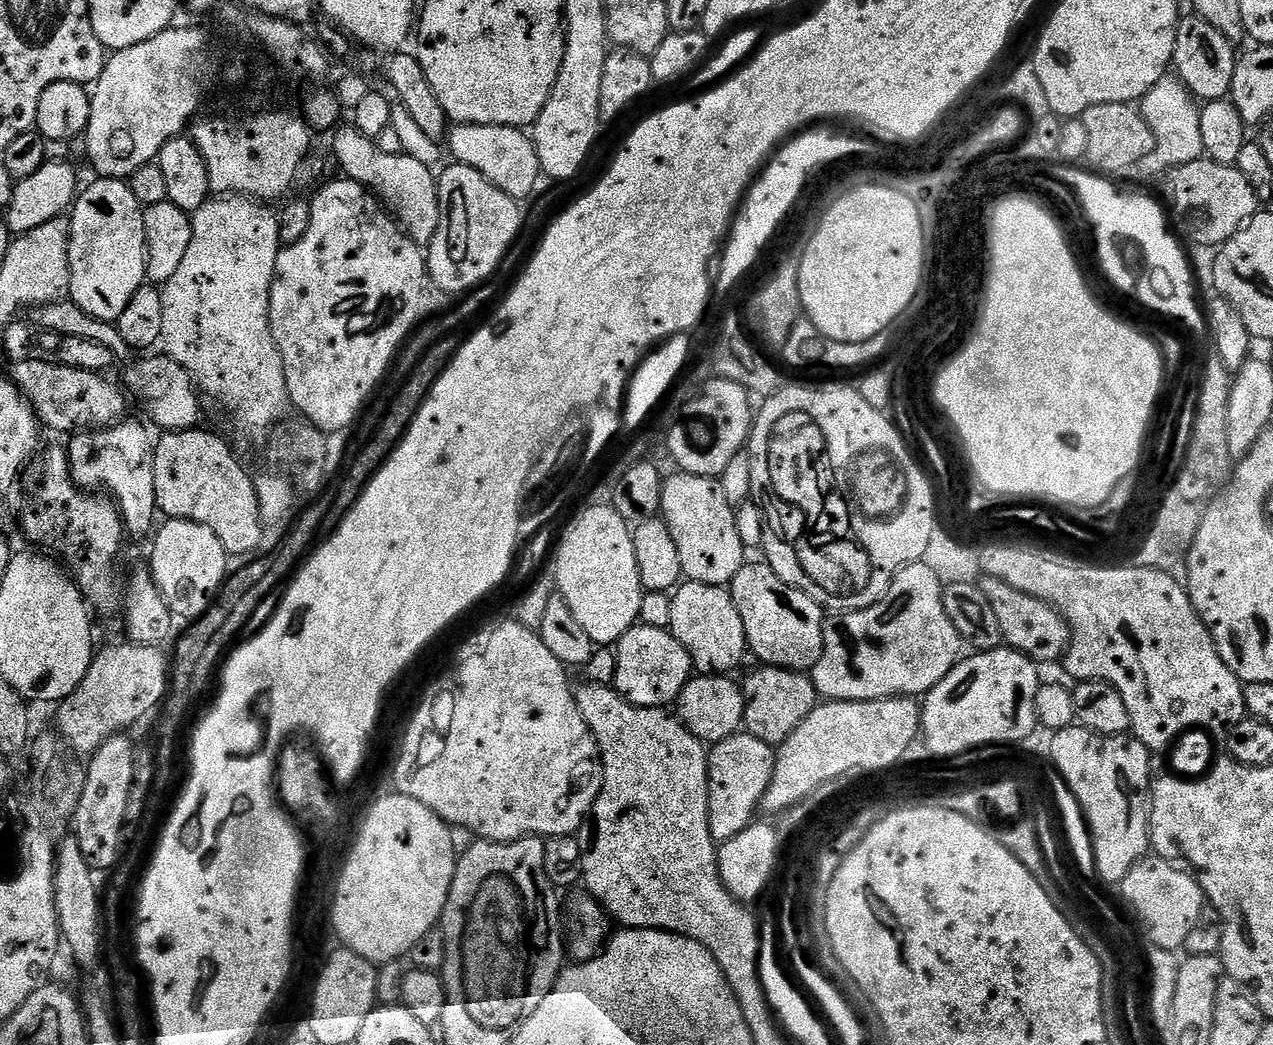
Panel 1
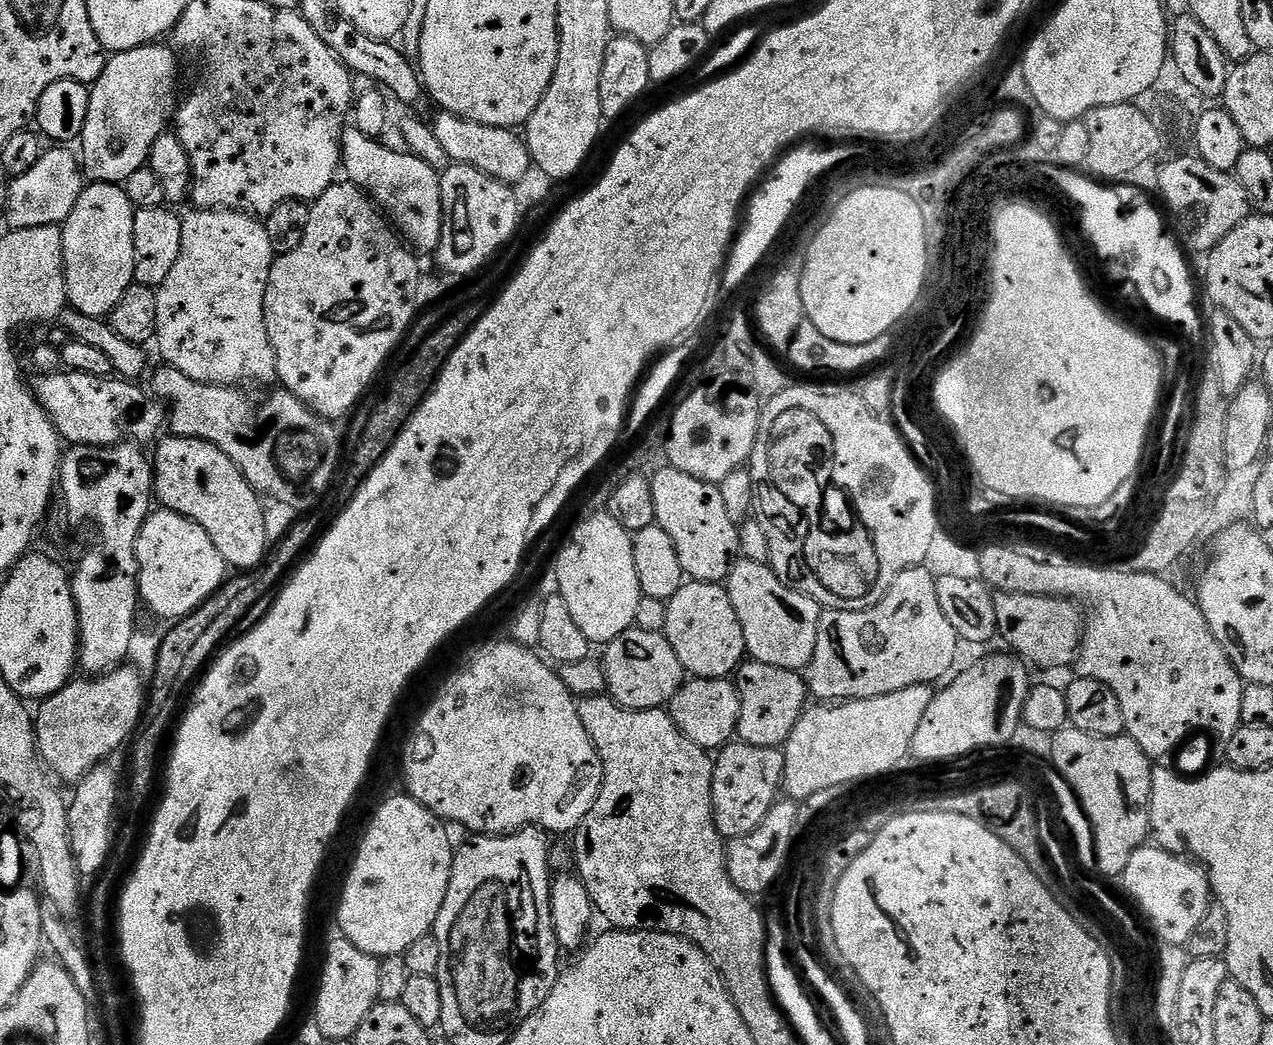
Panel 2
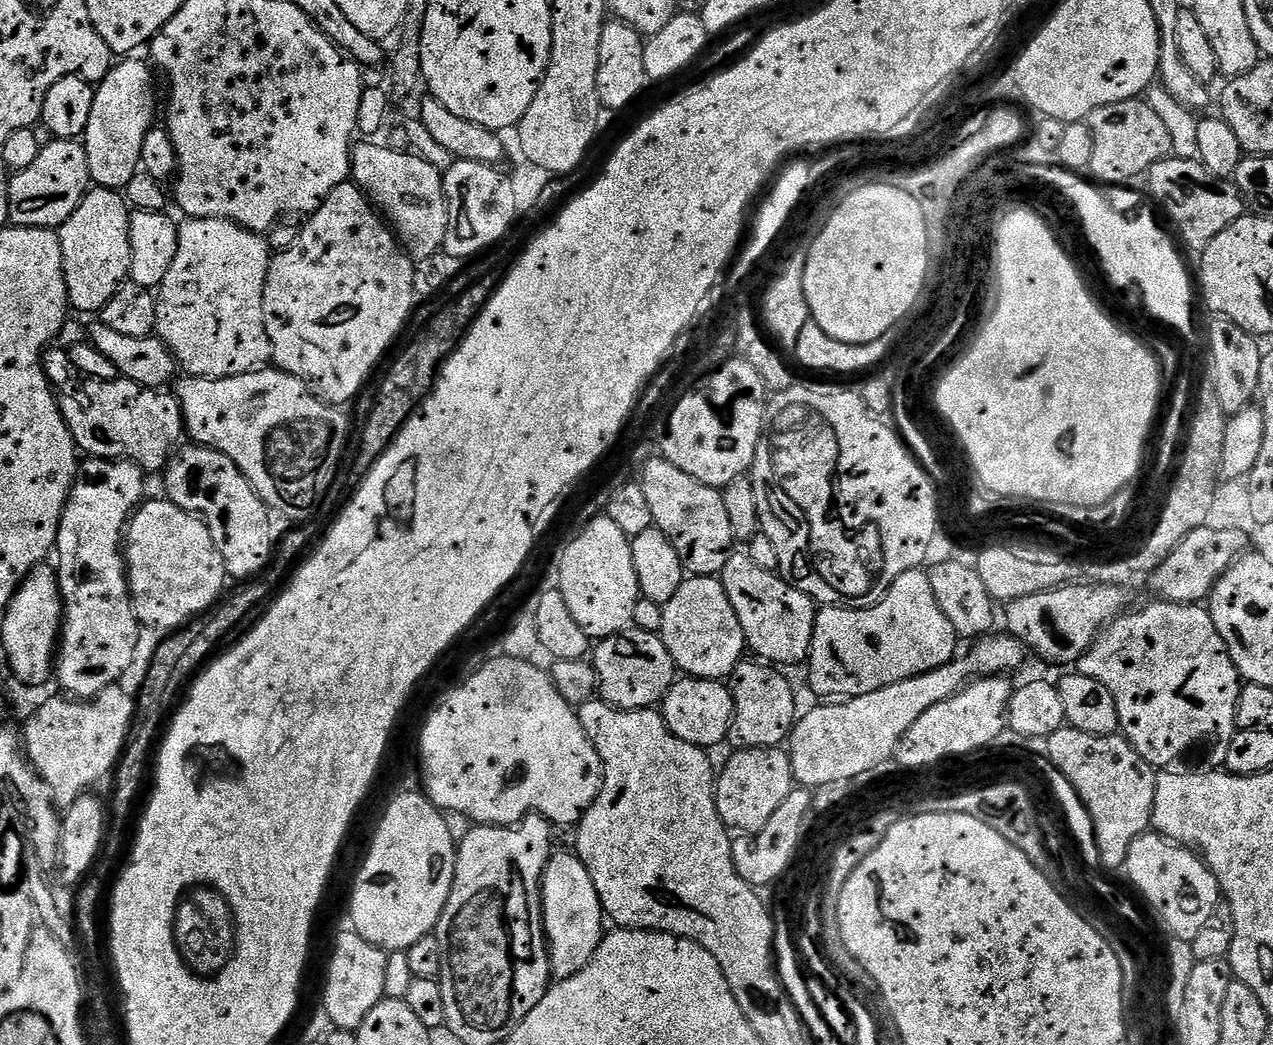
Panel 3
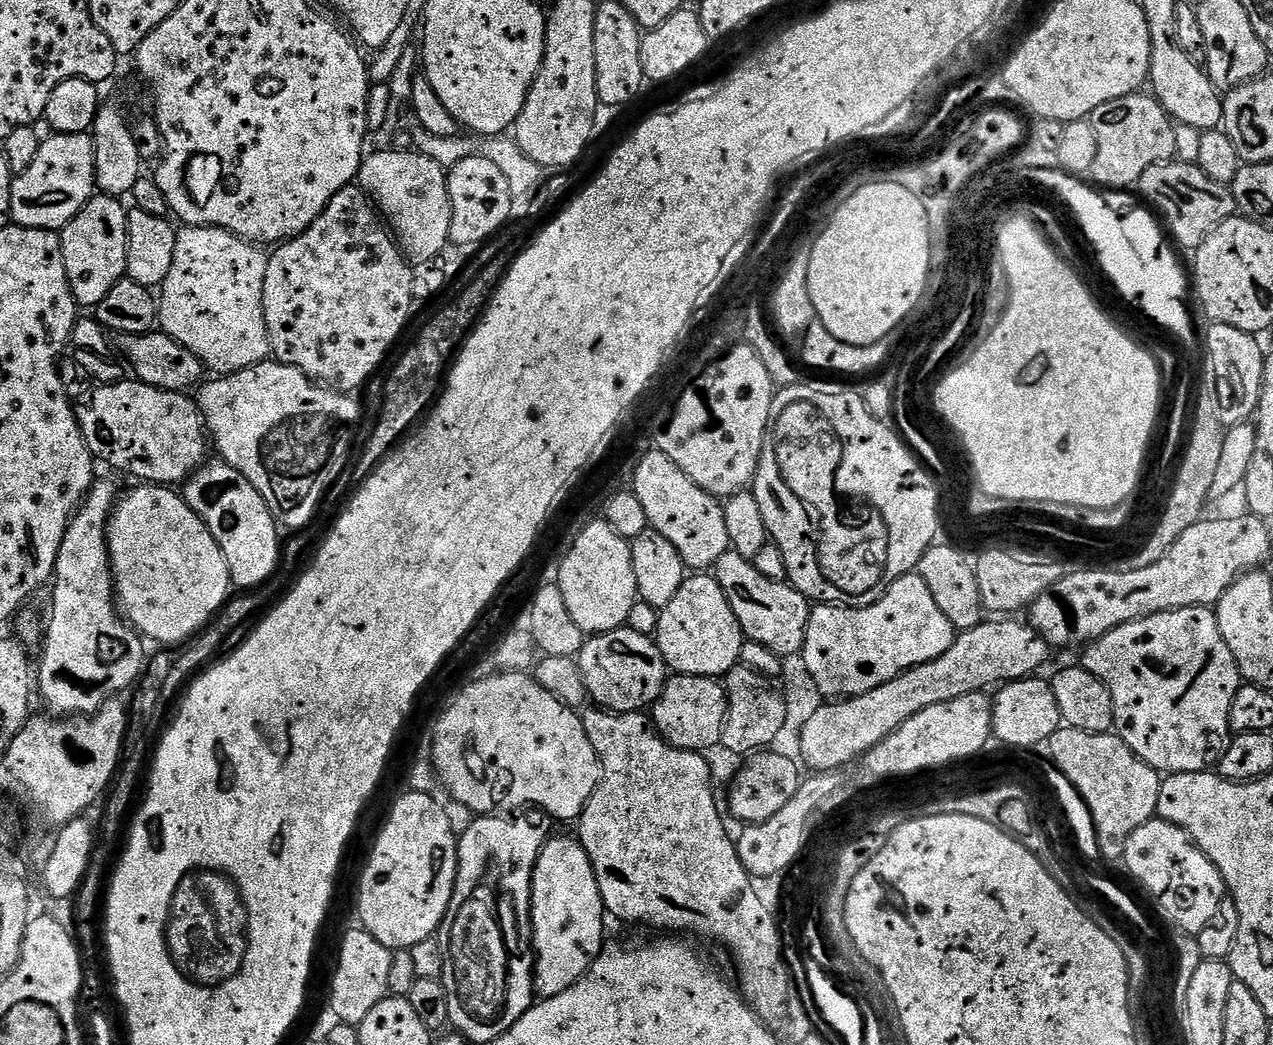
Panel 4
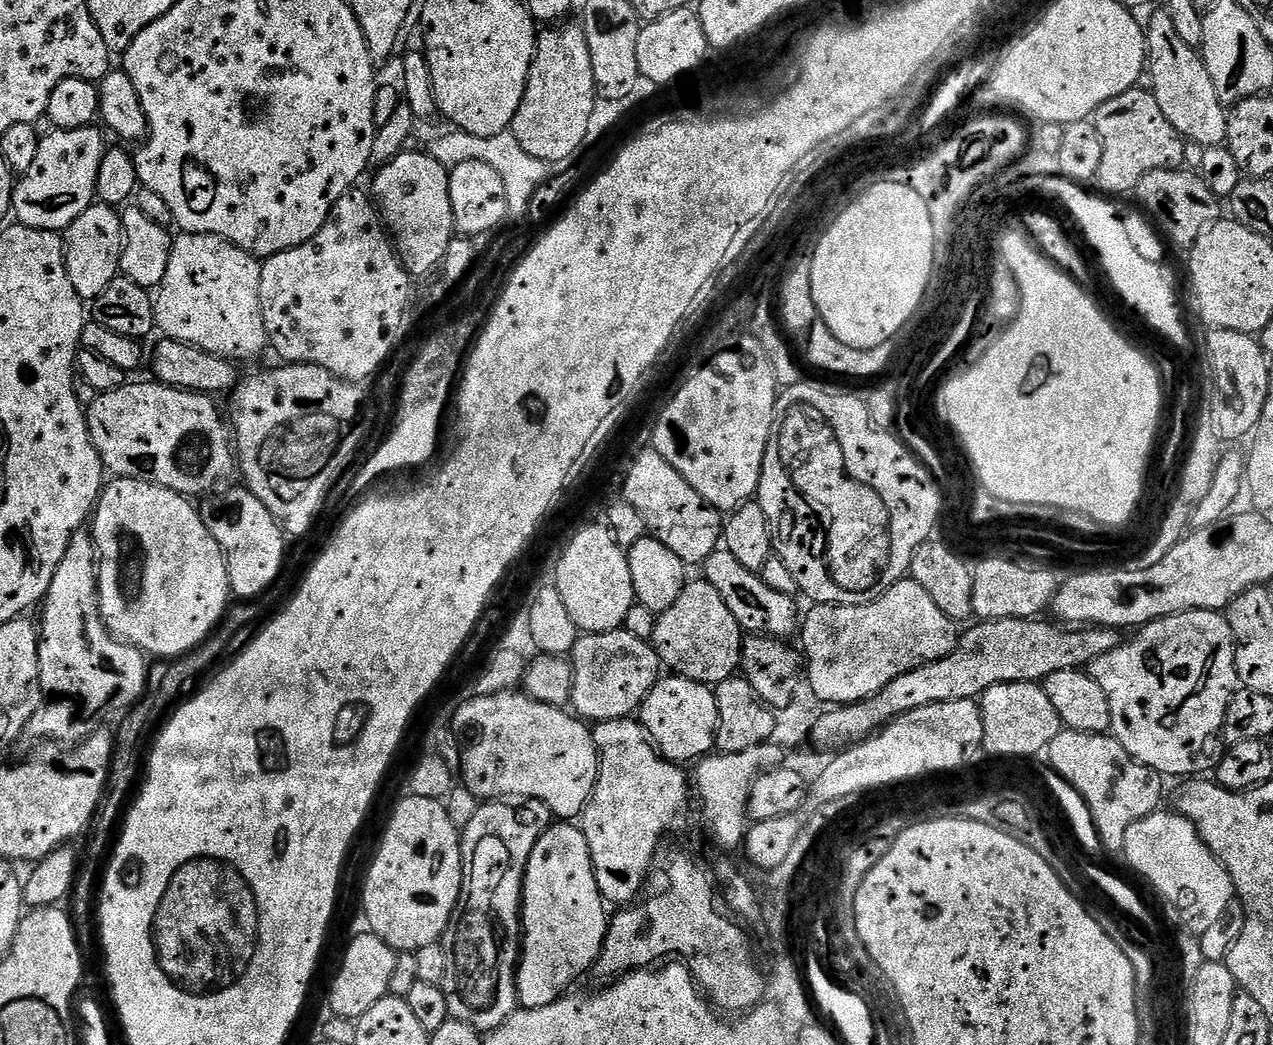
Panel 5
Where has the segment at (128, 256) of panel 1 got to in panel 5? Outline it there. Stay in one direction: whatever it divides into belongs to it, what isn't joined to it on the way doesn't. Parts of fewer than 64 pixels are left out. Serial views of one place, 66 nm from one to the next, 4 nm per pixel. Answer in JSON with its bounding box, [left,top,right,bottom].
[63,202,124,300]

